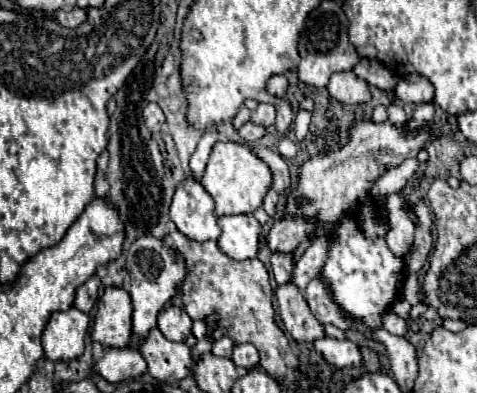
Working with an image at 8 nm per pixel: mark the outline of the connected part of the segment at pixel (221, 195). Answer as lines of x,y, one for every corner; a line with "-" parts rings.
218,141
210,153
210,161
206,173
200,181
204,189
216,201
216,215
238,215
238,213
254,213
262,207
266,193
272,187
272,171
256,153
252,153
250,145
236,141

